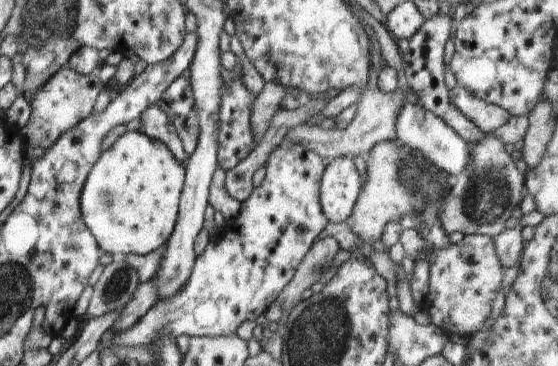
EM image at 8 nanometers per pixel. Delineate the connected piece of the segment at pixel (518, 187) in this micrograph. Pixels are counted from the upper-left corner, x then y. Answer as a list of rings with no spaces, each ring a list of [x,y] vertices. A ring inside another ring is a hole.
[[[493,133],[485,135],[481,141],[475,141],[471,147],[471,165],[465,173],[455,177],[455,183],[447,191],[441,205],[439,218],[447,234],[482,234],[494,239],[506,229],[506,221],[515,206],[521,205],[525,177],[506,153],[504,144]]]

